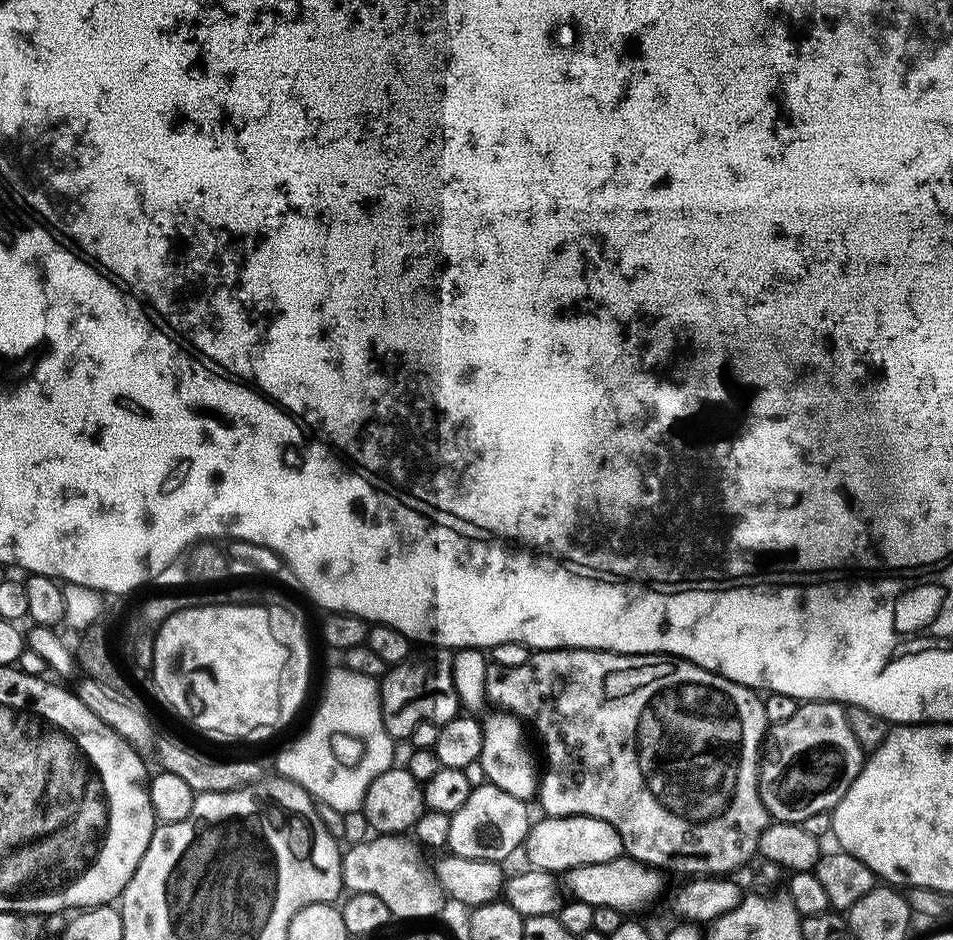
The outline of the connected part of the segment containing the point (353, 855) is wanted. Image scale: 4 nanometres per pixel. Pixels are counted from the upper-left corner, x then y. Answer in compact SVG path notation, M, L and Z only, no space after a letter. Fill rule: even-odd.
M376 834L371 838L373 840L364 840L343 853L344 888L349 893L365 892L382 898L396 918L420 920L423 916L438 915L446 901L446 893L433 865L424 861L425 853L404 834Z

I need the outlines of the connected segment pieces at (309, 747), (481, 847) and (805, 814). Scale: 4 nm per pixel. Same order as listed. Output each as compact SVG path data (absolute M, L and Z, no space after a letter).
M337 666L324 680L324 693L320 696L320 705L317 706L308 729L289 748L284 748L277 754L276 768L280 771L277 773L283 779L291 780L297 789L307 792L319 803L326 803L343 814L359 813L370 782L374 782L378 774L393 767L392 747L392 735L386 730L380 713L380 690L377 681L366 678L366 674L354 674L354 670Z
M487 782L477 783L470 798L466 798L465 804L462 805L462 810L451 815L448 839L451 855L471 860L507 861L507 856L515 848L517 851L528 837L530 827L528 807L525 801L514 798L514 794L506 794L506 790L498 786Z
M813 700L811 702L801 703L795 710L794 715L788 718L786 722L778 722L771 725L767 729L762 751L760 753L760 763L758 765L760 770L760 797L766 806L769 817L773 821L783 822L785 824L803 824L806 818L810 818L814 814L822 814L823 812L831 812L836 807L837 802L841 800L846 794L846 790L850 790L850 786L854 782L854 778L858 778L860 767L864 765L866 753L864 749L858 746L854 734L850 734L850 726L846 726L846 714L844 708L835 702L827 700Z

